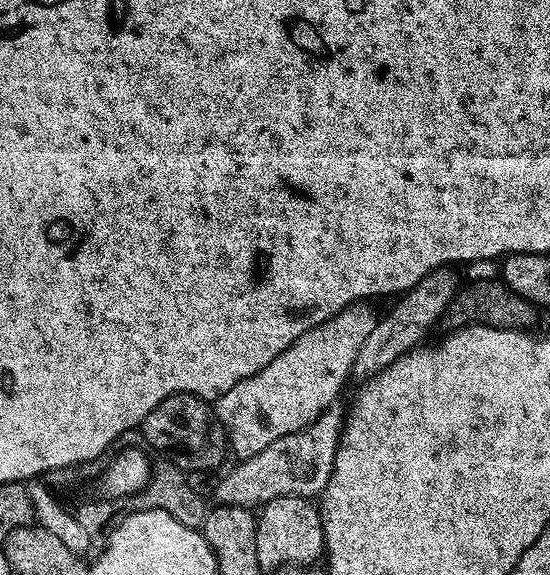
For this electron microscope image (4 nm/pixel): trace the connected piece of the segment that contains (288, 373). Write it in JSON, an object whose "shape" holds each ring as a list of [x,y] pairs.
{"shape":[[[357,301],[351,307],[346,308],[342,313],[338,313],[330,321],[326,321],[321,327],[310,329],[298,337],[290,345],[290,349],[283,351],[266,369],[262,369],[254,377],[238,381],[234,389],[222,393],[220,398],[215,400],[214,410],[217,420],[222,424],[225,432],[230,436],[230,451],[237,456],[237,460],[243,461],[254,457],[254,453],[262,453],[278,437],[289,435],[295,431],[301,431],[323,413],[325,407],[333,406],[337,402],[340,390],[344,387],[344,382],[350,379],[352,367],[358,357],[358,349],[362,349],[362,341],[370,337],[378,318],[371,302]]]}

